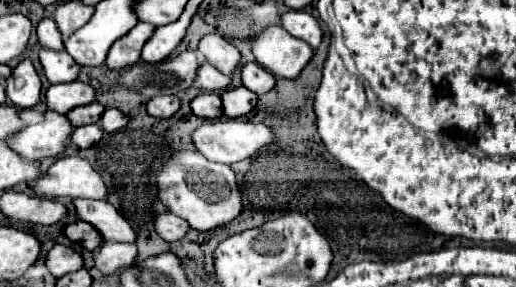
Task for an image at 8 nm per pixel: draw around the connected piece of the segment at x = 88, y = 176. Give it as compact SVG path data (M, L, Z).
M64 156L54 162L34 186L38 196L48 198L94 198L106 200L108 188L102 176L90 166L88 160L80 156Z

